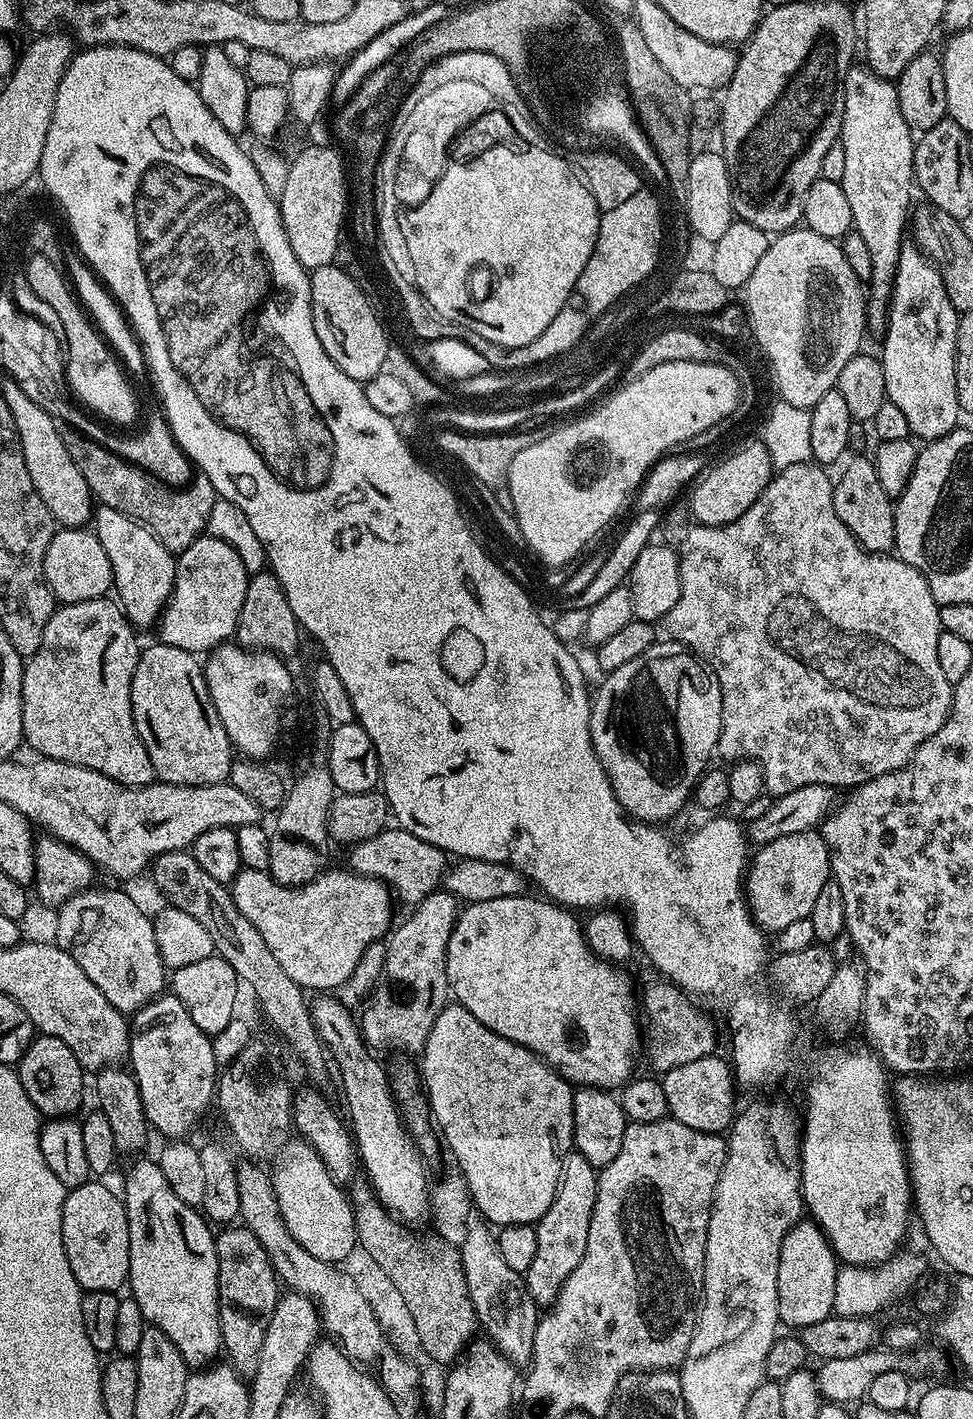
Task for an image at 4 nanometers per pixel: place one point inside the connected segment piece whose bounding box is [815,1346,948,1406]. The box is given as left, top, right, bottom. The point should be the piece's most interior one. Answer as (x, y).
(841, 1380)

